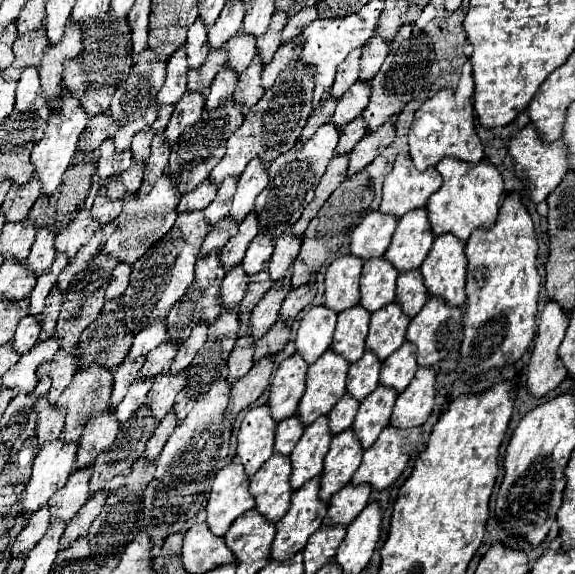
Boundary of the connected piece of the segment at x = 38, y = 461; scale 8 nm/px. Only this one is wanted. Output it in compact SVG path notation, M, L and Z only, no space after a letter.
M63 439L47 441L41 447L33 463L31 479L23 491L21 505L27 509L27 513L23 515L25 519L29 519L29 515L35 513L39 505L49 501L51 495L59 491L65 485L67 477L77 469L77 449L79 443L67 443Z

